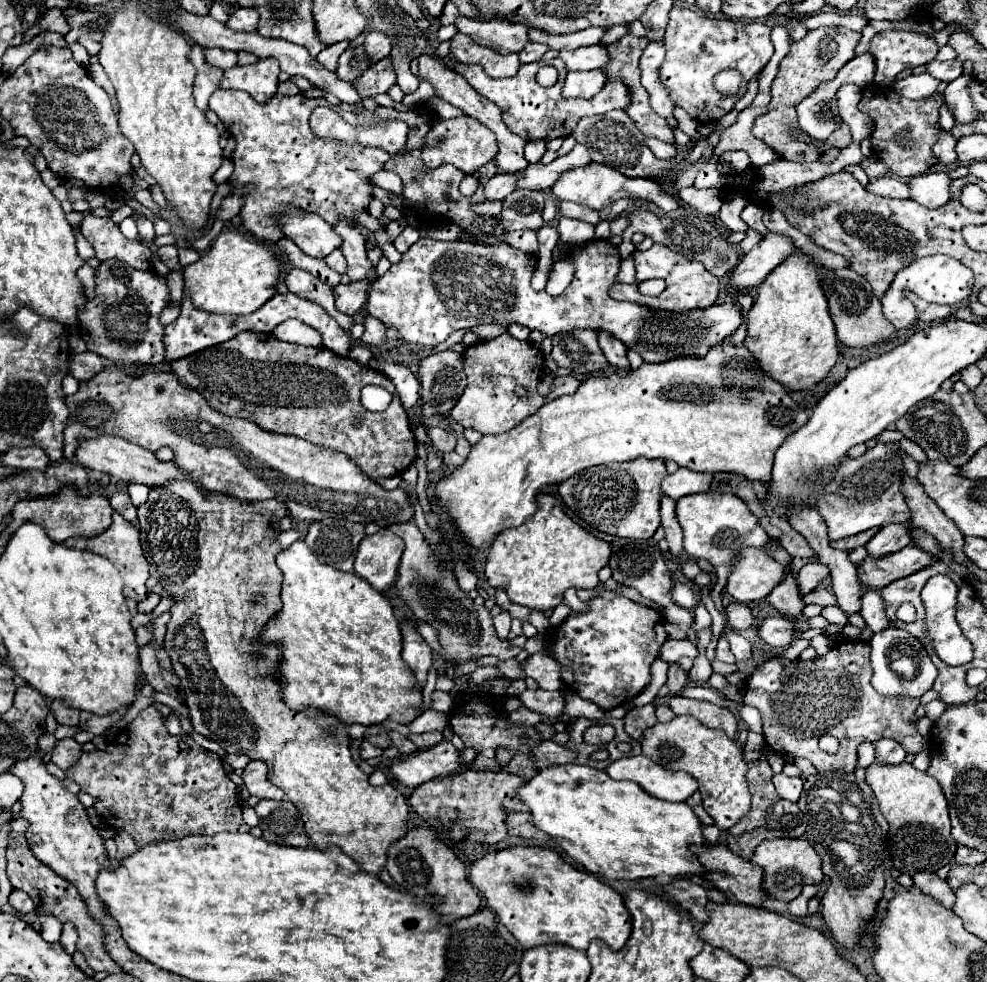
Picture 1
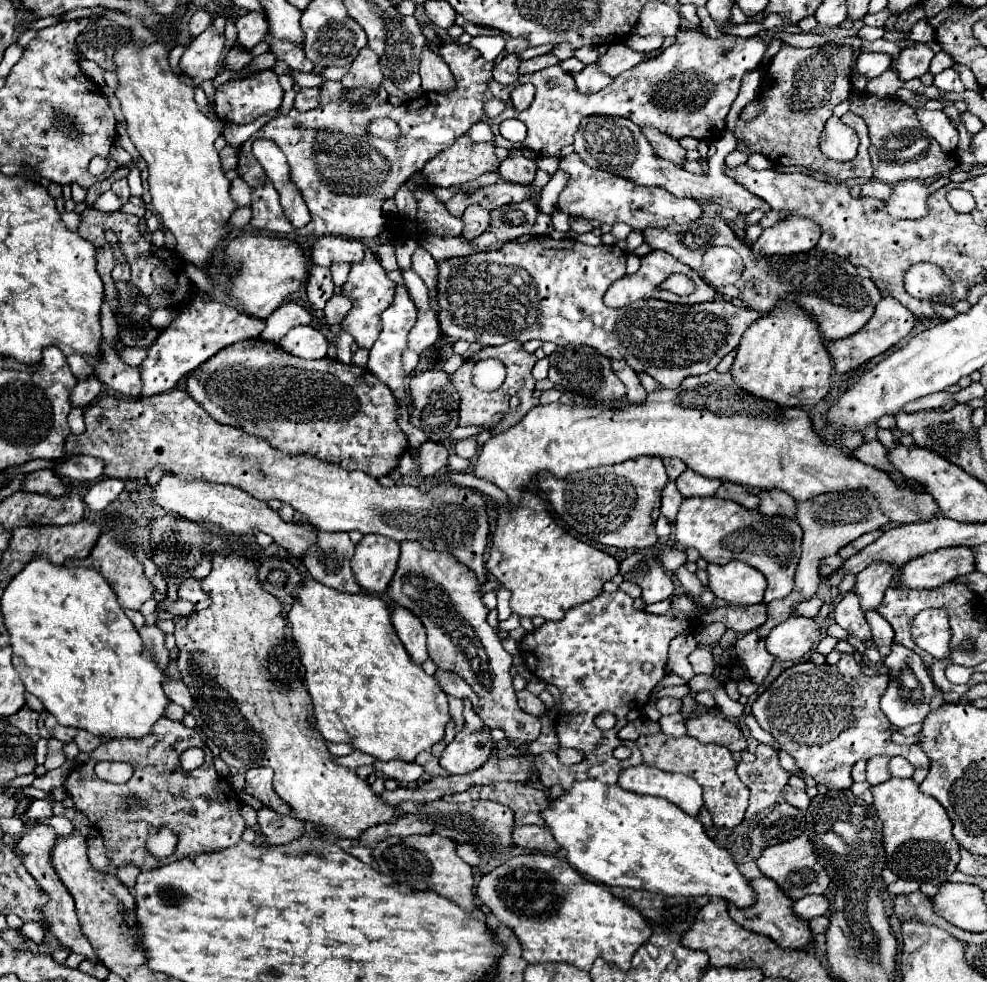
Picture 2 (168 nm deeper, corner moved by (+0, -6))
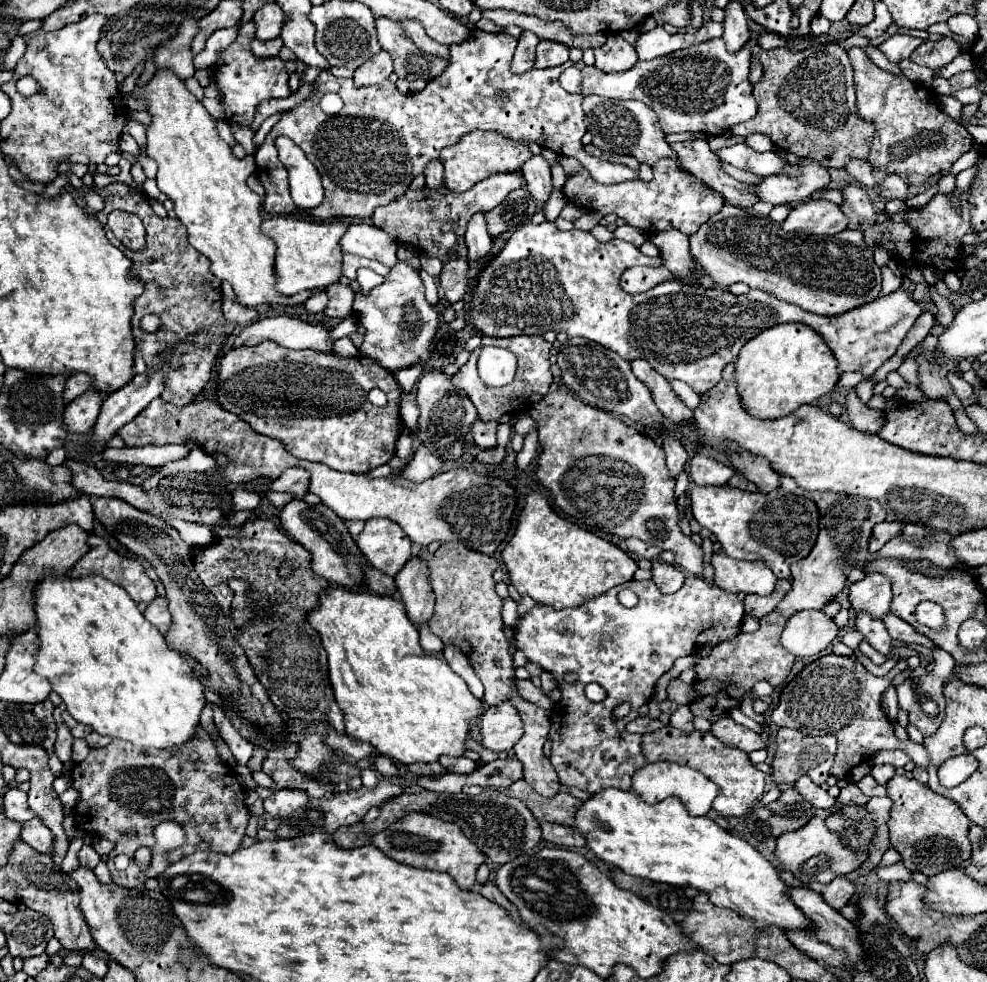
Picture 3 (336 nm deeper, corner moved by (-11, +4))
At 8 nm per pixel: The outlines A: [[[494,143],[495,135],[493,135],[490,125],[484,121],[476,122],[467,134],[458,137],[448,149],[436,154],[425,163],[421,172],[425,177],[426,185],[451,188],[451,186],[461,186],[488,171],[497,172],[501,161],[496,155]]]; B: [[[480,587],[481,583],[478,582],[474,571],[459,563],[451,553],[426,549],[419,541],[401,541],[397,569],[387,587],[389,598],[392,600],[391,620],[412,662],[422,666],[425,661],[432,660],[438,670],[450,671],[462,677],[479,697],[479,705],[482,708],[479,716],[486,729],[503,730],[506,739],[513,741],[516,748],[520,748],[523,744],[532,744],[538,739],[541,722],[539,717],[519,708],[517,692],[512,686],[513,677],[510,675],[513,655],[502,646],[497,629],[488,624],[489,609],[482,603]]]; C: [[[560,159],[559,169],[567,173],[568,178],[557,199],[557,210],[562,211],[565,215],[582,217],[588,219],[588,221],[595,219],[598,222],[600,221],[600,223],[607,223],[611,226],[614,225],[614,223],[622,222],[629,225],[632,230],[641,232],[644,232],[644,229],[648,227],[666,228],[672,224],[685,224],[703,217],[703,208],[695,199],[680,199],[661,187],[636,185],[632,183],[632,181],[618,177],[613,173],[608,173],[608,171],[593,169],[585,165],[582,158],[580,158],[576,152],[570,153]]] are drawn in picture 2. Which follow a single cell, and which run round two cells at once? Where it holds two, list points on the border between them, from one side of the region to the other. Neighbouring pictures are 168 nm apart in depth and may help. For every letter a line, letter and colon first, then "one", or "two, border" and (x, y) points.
A: two, border (468, 133), (475, 142), (487, 141), (493, 144)
B: two, border (392, 605), (403, 606), (420, 621), (426, 631), (426, 648), (430, 659)
C: one

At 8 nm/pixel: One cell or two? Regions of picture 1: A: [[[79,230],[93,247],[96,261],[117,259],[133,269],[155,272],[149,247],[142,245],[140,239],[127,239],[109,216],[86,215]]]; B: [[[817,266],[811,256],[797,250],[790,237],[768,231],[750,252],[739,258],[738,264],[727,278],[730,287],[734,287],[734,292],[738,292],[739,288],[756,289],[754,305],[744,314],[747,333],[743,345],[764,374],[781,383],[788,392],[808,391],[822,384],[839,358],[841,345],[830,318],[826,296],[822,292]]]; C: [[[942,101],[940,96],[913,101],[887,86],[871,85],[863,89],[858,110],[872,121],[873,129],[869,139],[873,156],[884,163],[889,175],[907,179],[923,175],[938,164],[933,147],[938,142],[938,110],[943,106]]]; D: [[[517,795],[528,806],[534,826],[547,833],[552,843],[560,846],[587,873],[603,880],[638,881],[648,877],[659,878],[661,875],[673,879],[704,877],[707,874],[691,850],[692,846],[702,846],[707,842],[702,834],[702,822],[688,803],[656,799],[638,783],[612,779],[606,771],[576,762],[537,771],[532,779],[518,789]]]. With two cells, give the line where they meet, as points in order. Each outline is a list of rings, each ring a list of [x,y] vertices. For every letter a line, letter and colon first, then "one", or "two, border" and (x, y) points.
A: one
B: two, border (796, 250), (775, 269), (755, 288)
C: one
D: one

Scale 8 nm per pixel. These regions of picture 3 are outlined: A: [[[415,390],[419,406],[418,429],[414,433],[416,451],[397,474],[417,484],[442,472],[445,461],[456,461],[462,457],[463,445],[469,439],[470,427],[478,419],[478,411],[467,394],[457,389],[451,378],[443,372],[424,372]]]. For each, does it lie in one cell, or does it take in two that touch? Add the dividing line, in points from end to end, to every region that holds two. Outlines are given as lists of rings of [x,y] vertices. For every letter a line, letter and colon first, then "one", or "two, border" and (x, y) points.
A: two, border (417, 443), (421, 443), (444, 461)

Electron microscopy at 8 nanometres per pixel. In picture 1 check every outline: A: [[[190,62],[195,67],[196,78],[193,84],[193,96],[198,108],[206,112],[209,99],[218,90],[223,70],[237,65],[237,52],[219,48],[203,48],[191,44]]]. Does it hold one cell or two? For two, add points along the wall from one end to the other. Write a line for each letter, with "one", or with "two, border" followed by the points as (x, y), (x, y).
A: two, border (205, 48), (203, 50), (205, 57), (222, 70)

